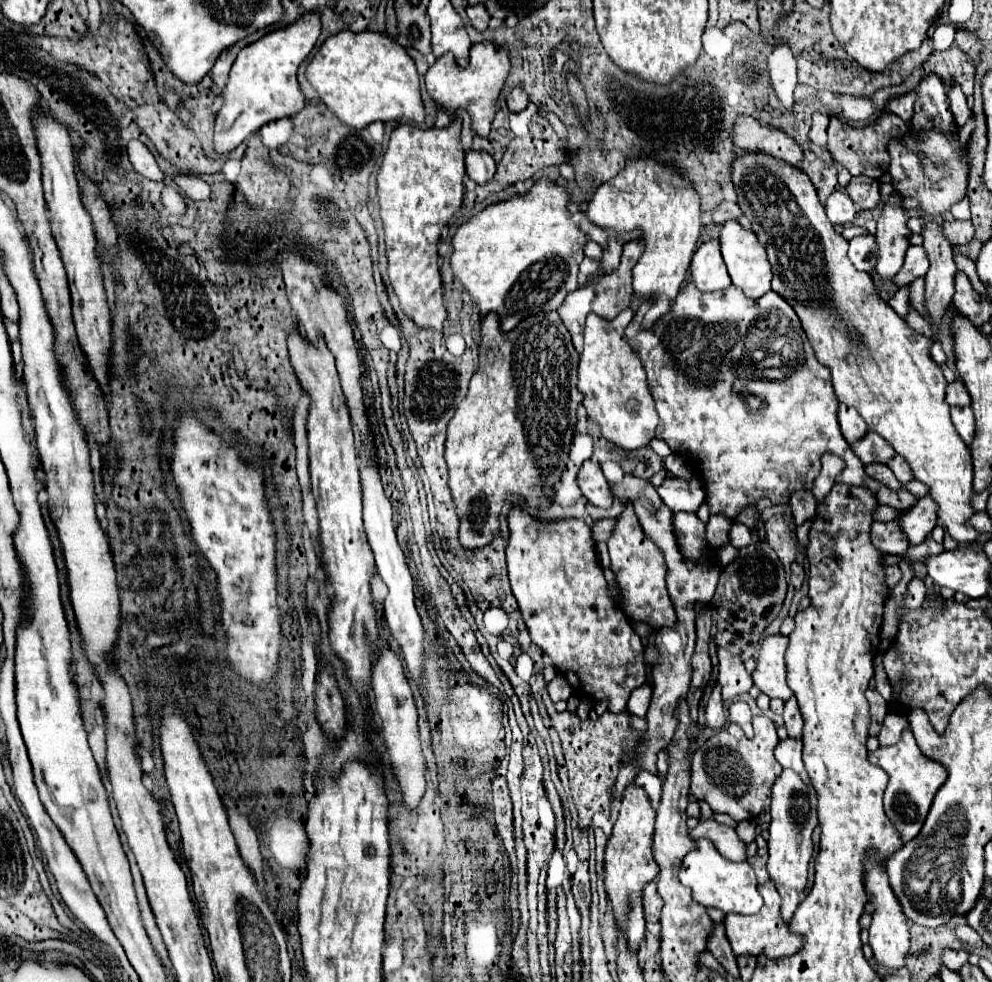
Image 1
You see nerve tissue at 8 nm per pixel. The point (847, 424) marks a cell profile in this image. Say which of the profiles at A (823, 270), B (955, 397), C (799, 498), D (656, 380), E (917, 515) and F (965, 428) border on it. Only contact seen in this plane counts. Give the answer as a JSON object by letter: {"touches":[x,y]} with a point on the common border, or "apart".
{"A":{"touches":[857,413]},"B":"apart","C":"apart","D":{"touches":[839,426]},"E":"apart","F":"apart"}

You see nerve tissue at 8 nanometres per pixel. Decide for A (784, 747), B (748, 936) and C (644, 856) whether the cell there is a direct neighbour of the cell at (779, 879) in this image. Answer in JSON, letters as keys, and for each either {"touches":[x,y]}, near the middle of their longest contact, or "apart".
{"A":{"touches":[797,775]},"B":{"touches":[781,901]},"C":"apart"}

